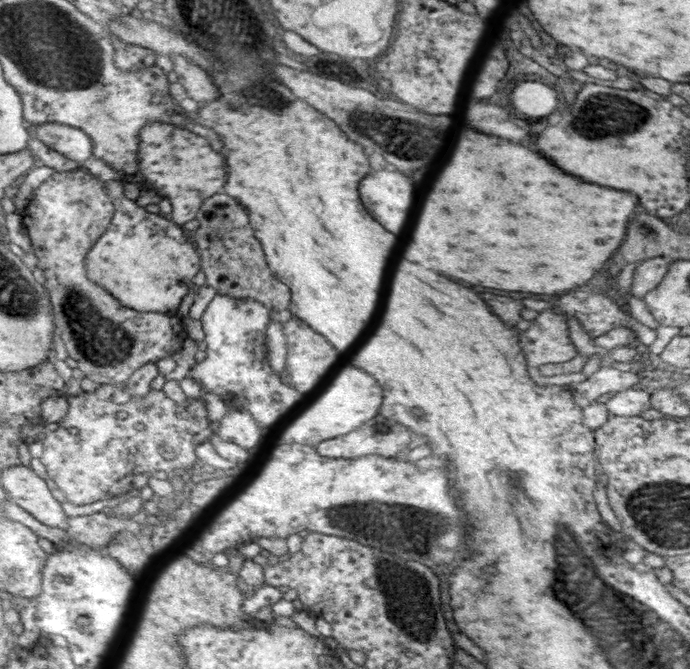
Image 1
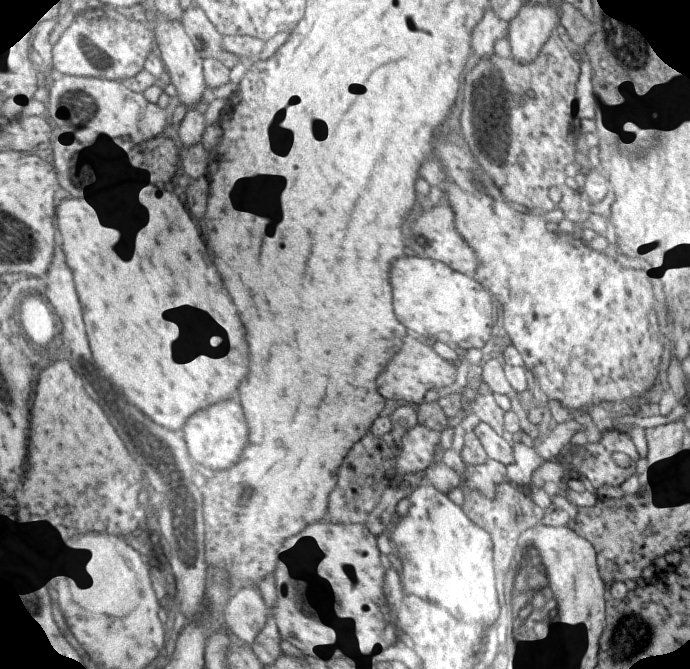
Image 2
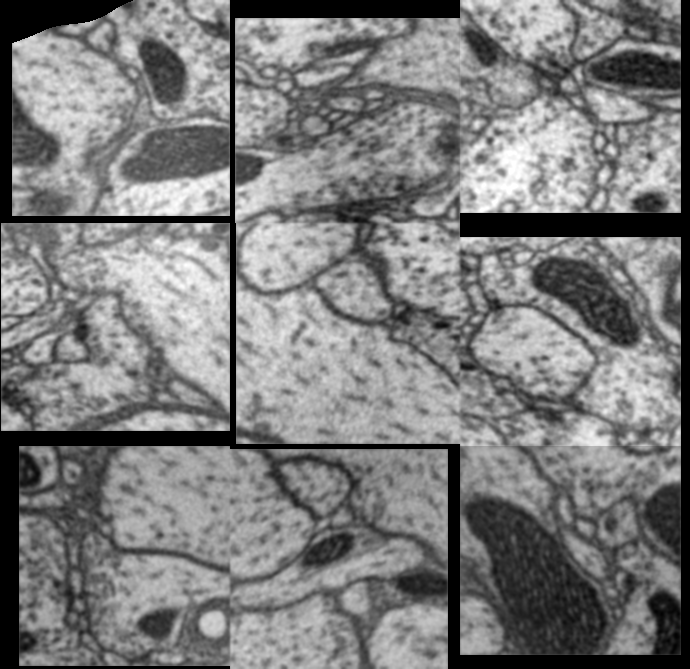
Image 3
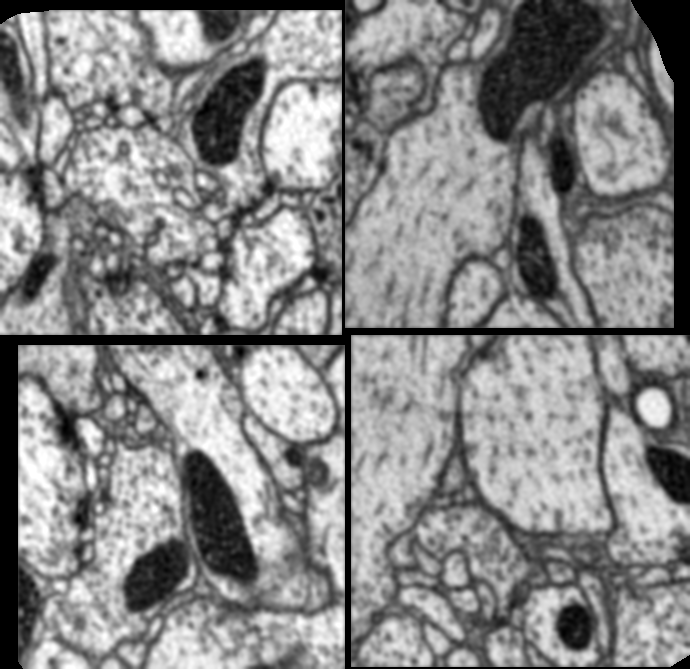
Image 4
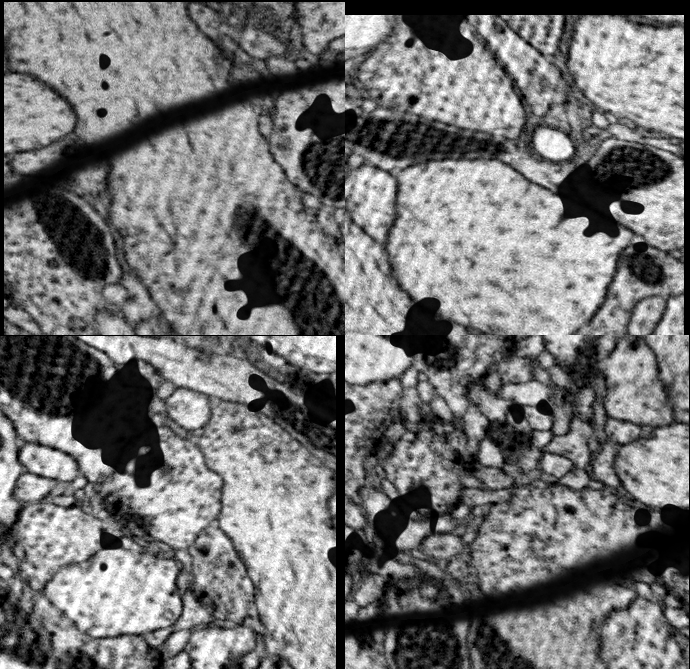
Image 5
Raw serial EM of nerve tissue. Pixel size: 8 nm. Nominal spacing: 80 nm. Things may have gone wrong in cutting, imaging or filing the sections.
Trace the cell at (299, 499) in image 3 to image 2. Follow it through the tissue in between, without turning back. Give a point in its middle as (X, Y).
(217, 436)

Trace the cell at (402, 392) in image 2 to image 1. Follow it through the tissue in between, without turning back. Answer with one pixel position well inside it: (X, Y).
(314, 367)

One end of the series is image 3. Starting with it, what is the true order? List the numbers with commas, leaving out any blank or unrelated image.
3, 4, 1, 5, 2

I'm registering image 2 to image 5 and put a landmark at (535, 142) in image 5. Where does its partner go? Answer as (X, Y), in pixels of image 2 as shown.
(48, 335)

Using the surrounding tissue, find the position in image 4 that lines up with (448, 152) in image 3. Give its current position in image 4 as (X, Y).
(129, 294)

